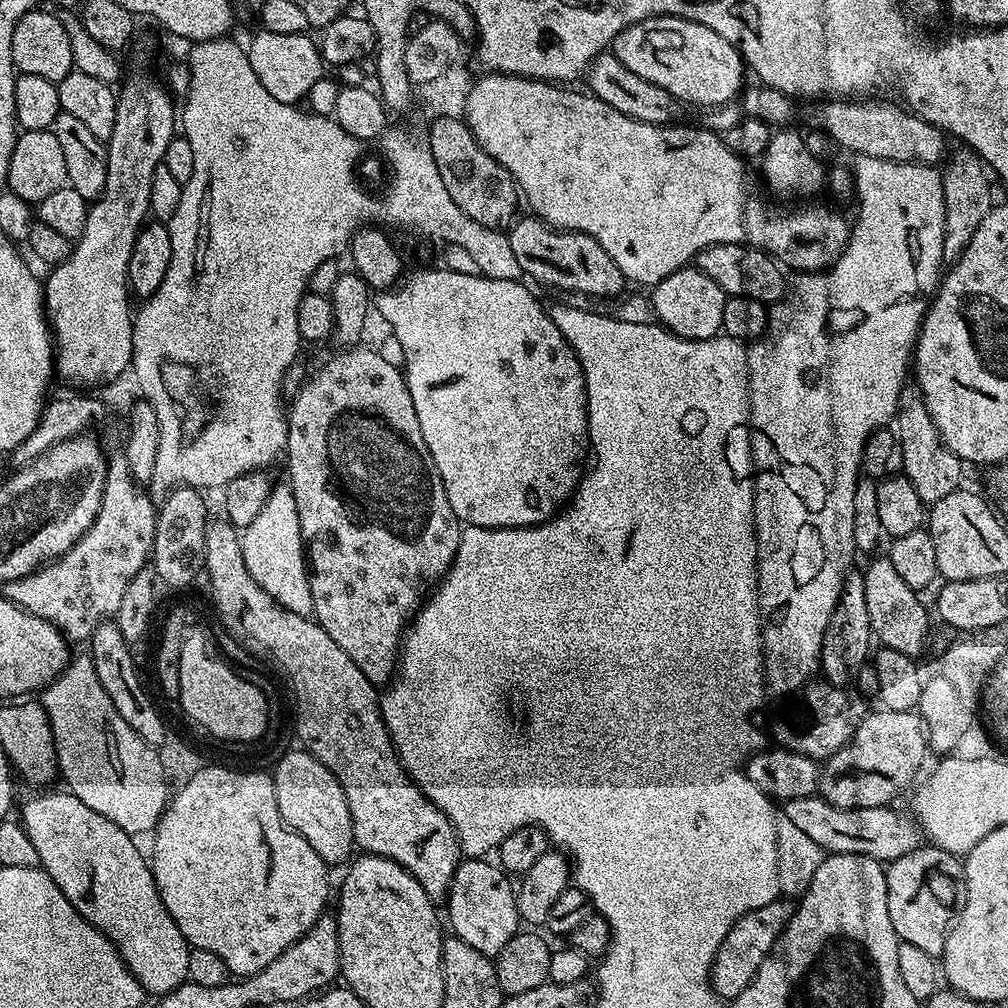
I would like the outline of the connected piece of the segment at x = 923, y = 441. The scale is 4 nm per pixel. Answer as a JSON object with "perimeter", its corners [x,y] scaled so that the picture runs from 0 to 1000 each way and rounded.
{"perimeter":[[[898,383],[891,395],[891,408],[887,414],[887,428],[893,434],[895,442],[896,472],[901,475],[903,482],[911,486],[911,494],[919,502],[929,500],[938,490],[949,487],[952,480],[952,464],[954,458],[942,445],[937,441],[931,423],[927,423],[927,415],[917,402],[917,396],[912,385]]]}

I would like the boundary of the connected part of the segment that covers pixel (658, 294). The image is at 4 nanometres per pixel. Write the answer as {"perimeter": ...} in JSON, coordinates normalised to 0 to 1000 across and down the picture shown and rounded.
{"perimeter":[[[680,264],[657,276],[646,287],[645,297],[650,316],[668,333],[675,333],[678,337],[702,337],[706,333],[715,332],[720,295],[712,280],[708,280],[708,276],[700,276],[693,266]]]}

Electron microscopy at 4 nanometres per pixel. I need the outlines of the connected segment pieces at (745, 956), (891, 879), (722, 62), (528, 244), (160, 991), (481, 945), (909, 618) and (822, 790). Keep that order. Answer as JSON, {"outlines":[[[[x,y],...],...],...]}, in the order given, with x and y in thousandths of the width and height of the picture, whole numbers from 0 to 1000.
{"outlines":[[[[769,893],[760,899],[752,899],[752,903],[741,905],[736,911],[728,915],[728,919],[716,931],[716,938],[712,938],[712,946],[706,952],[704,975],[707,984],[715,992],[727,992],[752,966],[752,958],[756,958],[758,951],[766,945],[768,935],[778,926],[778,920],[788,904],[785,896]]],[[[914,839],[903,843],[903,847],[895,847],[895,851],[880,858],[879,895],[883,899],[883,915],[887,915],[889,930],[898,937],[911,938],[914,942],[919,942],[919,946],[933,950],[937,946],[942,909],[940,913],[939,899],[920,881],[921,872],[928,865],[951,870],[954,865],[953,854],[932,839]]],[[[662,14],[658,16],[643,16],[640,20],[632,24],[622,24],[622,26],[607,39],[605,50],[611,55],[613,62],[617,62],[617,65],[621,65],[621,69],[629,69],[629,73],[633,73],[633,77],[641,77],[641,81],[647,81],[649,85],[657,85],[657,89],[664,91],[672,101],[679,102],[680,99],[683,103],[696,103],[698,107],[713,105],[727,100],[735,92],[735,89],[740,83],[740,80],[738,80],[740,64],[738,61],[734,59],[734,51],[731,50],[730,45],[725,44],[720,38],[716,38],[716,34],[708,34],[708,30],[704,30],[704,26],[696,26],[691,20],[682,20],[680,16],[665,16]]],[[[517,213],[503,227],[502,233],[506,248],[510,248],[510,253],[514,255],[514,264],[518,264],[520,274],[525,279],[533,278],[544,286],[576,290],[579,294],[611,296],[620,289],[621,279],[617,268],[609,264],[609,256],[605,256],[605,252],[601,252],[601,248],[597,248],[597,244],[593,244],[589,236],[576,230],[553,228],[531,213],[523,213]]],[[[44,784],[41,790],[32,790],[24,798],[24,803],[18,807],[18,813],[23,817],[26,827],[30,831],[30,835],[34,835],[34,843],[38,843],[38,851],[40,852],[40,860],[44,862],[45,867],[52,872],[58,879],[58,883],[62,883],[62,887],[65,887],[65,891],[69,895],[69,899],[73,899],[73,903],[85,915],[89,915],[94,921],[99,922],[103,929],[115,939],[115,945],[121,950],[121,954],[129,962],[129,966],[133,966],[133,970],[140,978],[143,979],[144,985],[148,989],[158,990],[164,988],[166,984],[172,984],[174,980],[178,980],[180,976],[187,972],[187,945],[188,938],[183,932],[181,923],[177,923],[177,919],[173,915],[173,911],[169,911],[169,907],[165,903],[165,899],[159,890],[159,884],[155,882],[153,875],[153,867],[151,866],[150,856],[141,846],[135,842],[132,826],[121,823],[121,819],[113,819],[113,815],[109,815],[109,812],[101,812],[101,808],[97,808],[94,804],[89,804],[89,800],[85,800],[85,796],[81,796],[75,790],[66,784],[61,786],[48,786],[52,784]]],[[[460,851],[452,861],[448,877],[444,880],[442,898],[444,913],[448,916],[447,928],[458,931],[470,942],[491,950],[498,938],[517,924],[518,914],[512,898],[512,881],[505,866],[495,856],[484,851]]],[[[873,550],[862,556],[865,557],[862,558],[861,564],[856,564],[855,570],[866,632],[878,642],[906,653],[912,652],[921,631],[921,607],[917,604],[916,597],[909,592],[912,591],[910,584],[895,577],[891,565],[887,565],[887,558],[883,558],[880,551]]],[[[862,705],[839,740],[816,759],[812,786],[819,796],[832,802],[875,802],[889,796],[885,794],[891,793],[901,777],[914,769],[917,749],[923,746],[917,715],[908,705],[872,705]]]]}

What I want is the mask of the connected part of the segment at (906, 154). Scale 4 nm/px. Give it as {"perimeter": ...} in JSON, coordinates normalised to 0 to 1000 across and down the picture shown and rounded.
{"perimeter":[[[821,99],[811,105],[806,115],[810,122],[807,124],[834,148],[849,155],[932,164],[938,158],[938,132],[901,110],[900,106],[890,103],[872,103],[869,99]]]}

